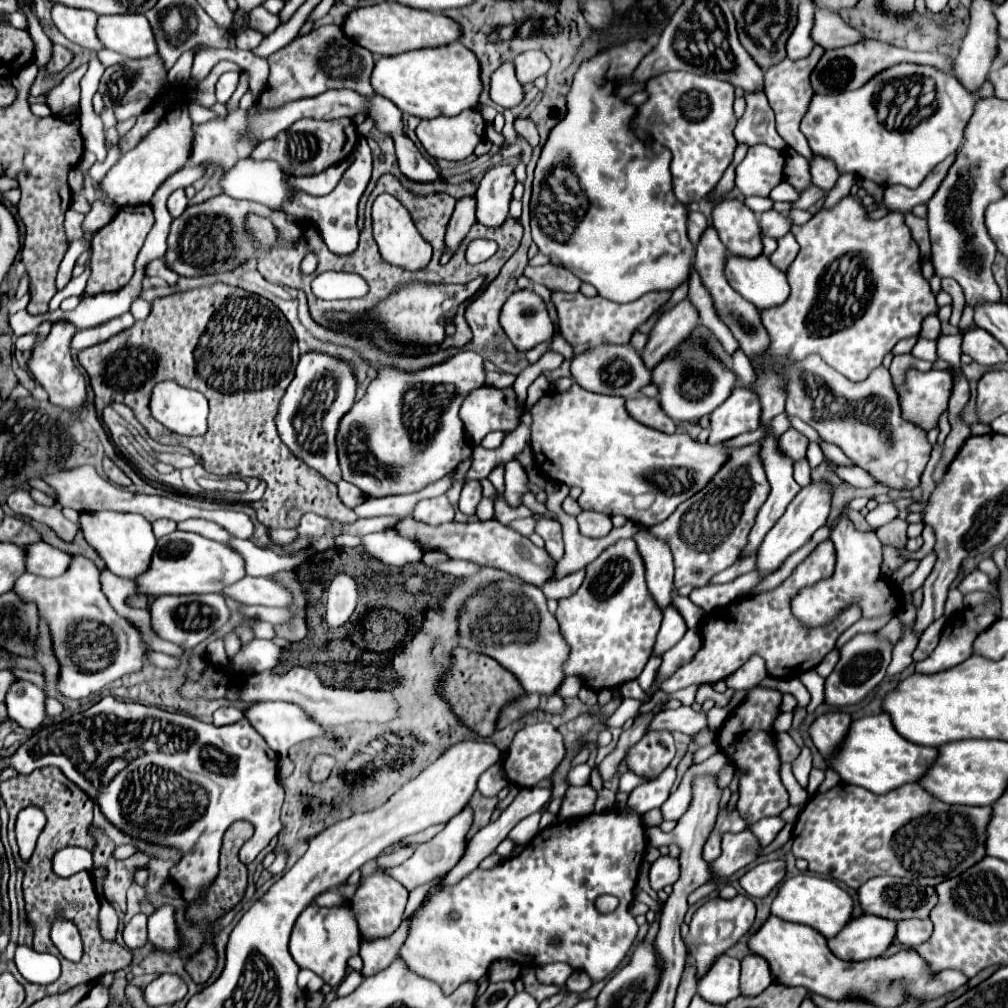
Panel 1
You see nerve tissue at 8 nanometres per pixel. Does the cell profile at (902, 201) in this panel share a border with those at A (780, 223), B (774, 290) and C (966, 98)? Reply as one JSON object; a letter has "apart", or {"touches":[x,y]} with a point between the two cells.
{"A":"apart","B":"apart","C":{"touches":[923,179]}}

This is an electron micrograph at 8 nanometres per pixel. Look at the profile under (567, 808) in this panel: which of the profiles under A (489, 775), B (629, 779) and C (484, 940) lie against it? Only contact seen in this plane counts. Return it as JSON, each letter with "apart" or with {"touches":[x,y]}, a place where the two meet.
{"A":"apart","B":"apart","C":{"touches":[575,818]}}

